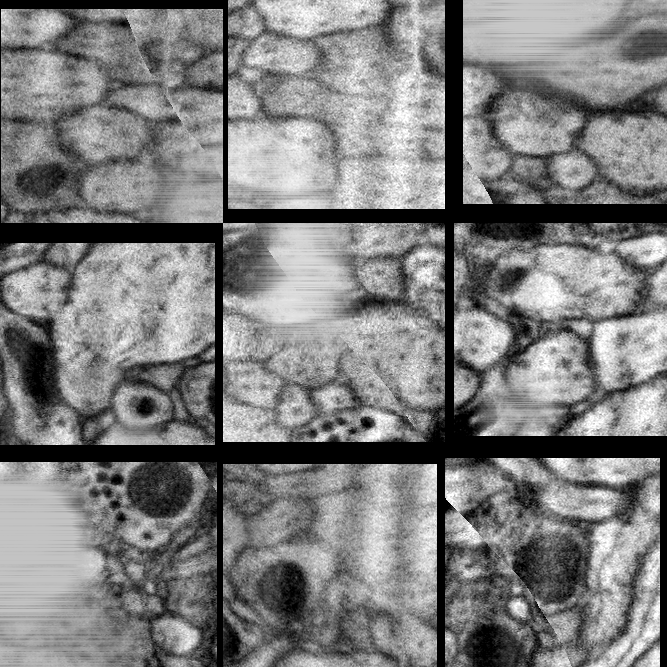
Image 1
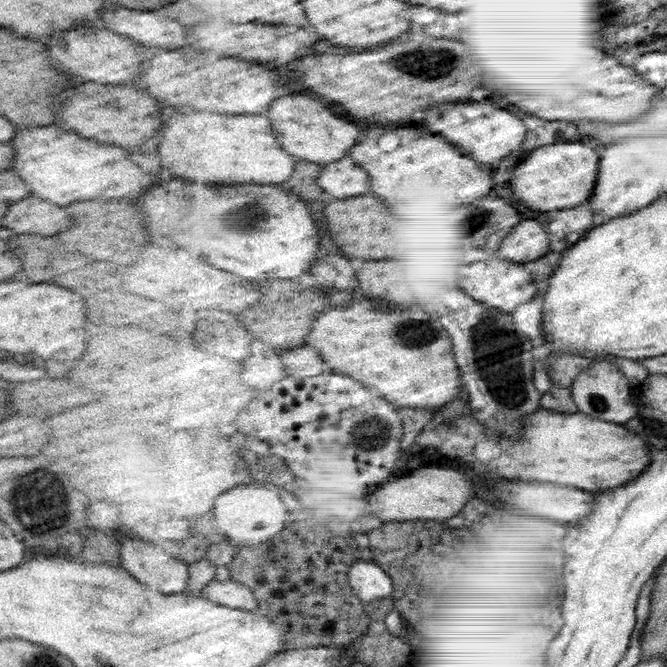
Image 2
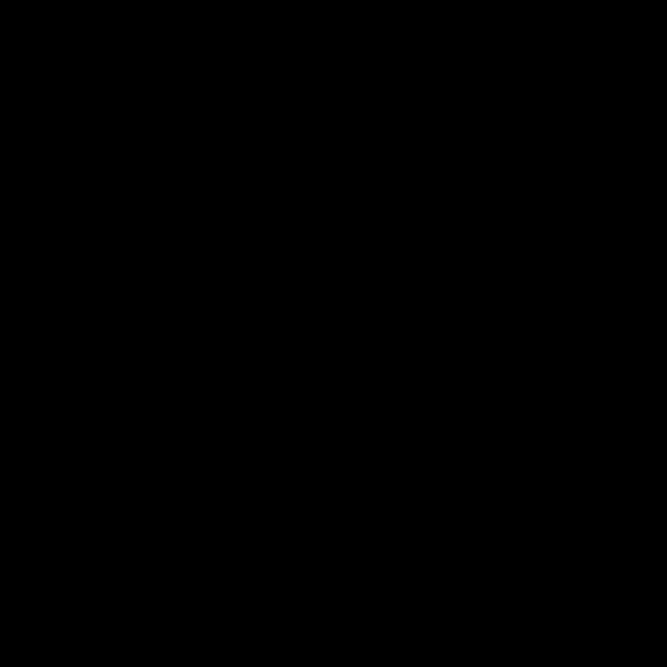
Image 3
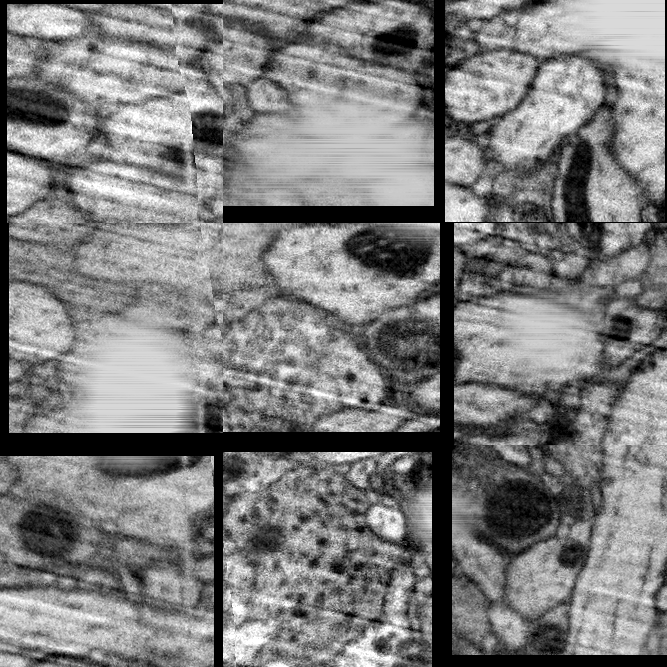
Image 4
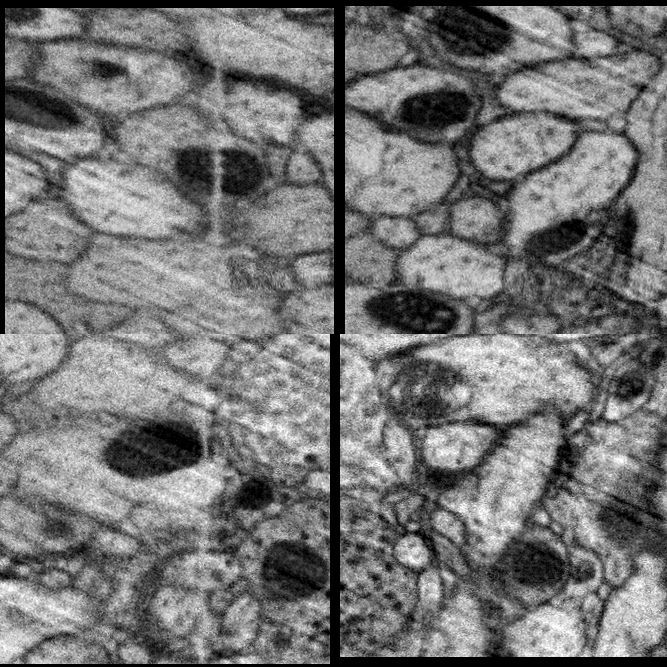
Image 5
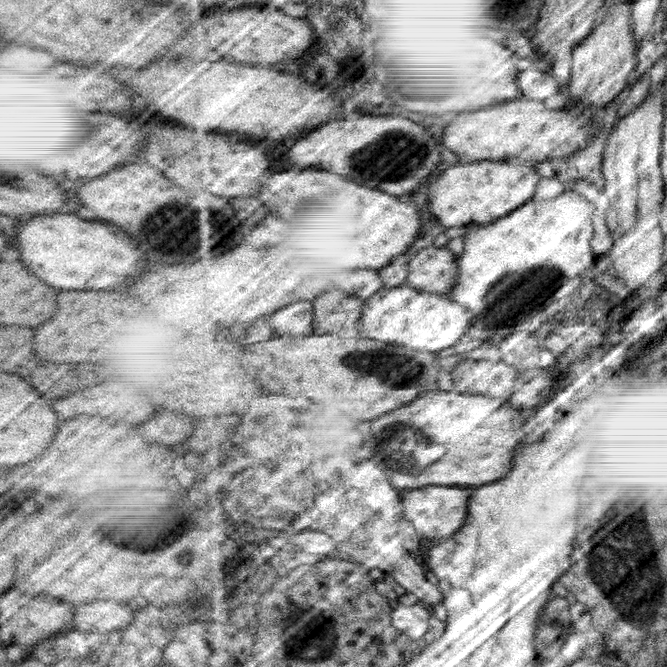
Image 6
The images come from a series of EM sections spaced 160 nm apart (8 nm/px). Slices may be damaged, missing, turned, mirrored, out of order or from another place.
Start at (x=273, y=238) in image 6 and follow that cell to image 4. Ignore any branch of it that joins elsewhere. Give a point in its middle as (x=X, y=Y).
(x=265, y=96)

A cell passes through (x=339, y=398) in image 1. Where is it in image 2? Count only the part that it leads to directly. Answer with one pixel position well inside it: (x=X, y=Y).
(x=305, y=363)

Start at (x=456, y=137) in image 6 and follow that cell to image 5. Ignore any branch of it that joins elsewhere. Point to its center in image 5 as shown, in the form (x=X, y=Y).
(x=582, y=90)

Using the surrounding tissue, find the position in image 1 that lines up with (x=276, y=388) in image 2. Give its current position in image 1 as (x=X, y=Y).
(x=287, y=433)

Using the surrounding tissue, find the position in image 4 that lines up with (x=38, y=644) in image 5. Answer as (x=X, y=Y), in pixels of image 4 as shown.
(x=27, y=660)

